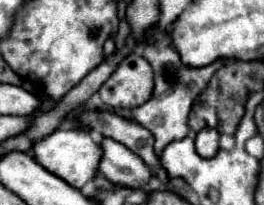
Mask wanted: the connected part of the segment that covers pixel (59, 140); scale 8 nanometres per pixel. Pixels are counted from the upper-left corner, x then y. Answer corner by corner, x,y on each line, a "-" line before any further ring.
56,129
54,133
36,141
30,153
46,171
54,173
56,177
60,177
76,189
82,189
90,179
96,177
98,161
102,157
102,149
90,139
88,131
84,129

